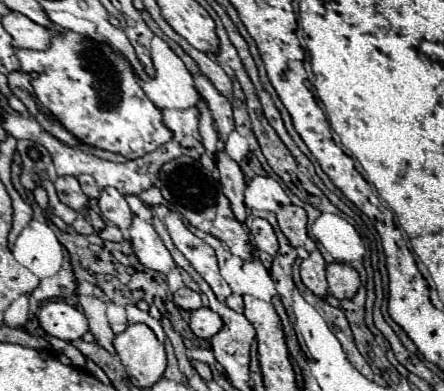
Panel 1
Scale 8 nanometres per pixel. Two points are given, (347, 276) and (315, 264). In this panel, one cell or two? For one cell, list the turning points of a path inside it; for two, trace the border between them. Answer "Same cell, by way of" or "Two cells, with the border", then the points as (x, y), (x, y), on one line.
Two cells, with the border (327, 265), (326, 276), (328, 281), (329, 293)

